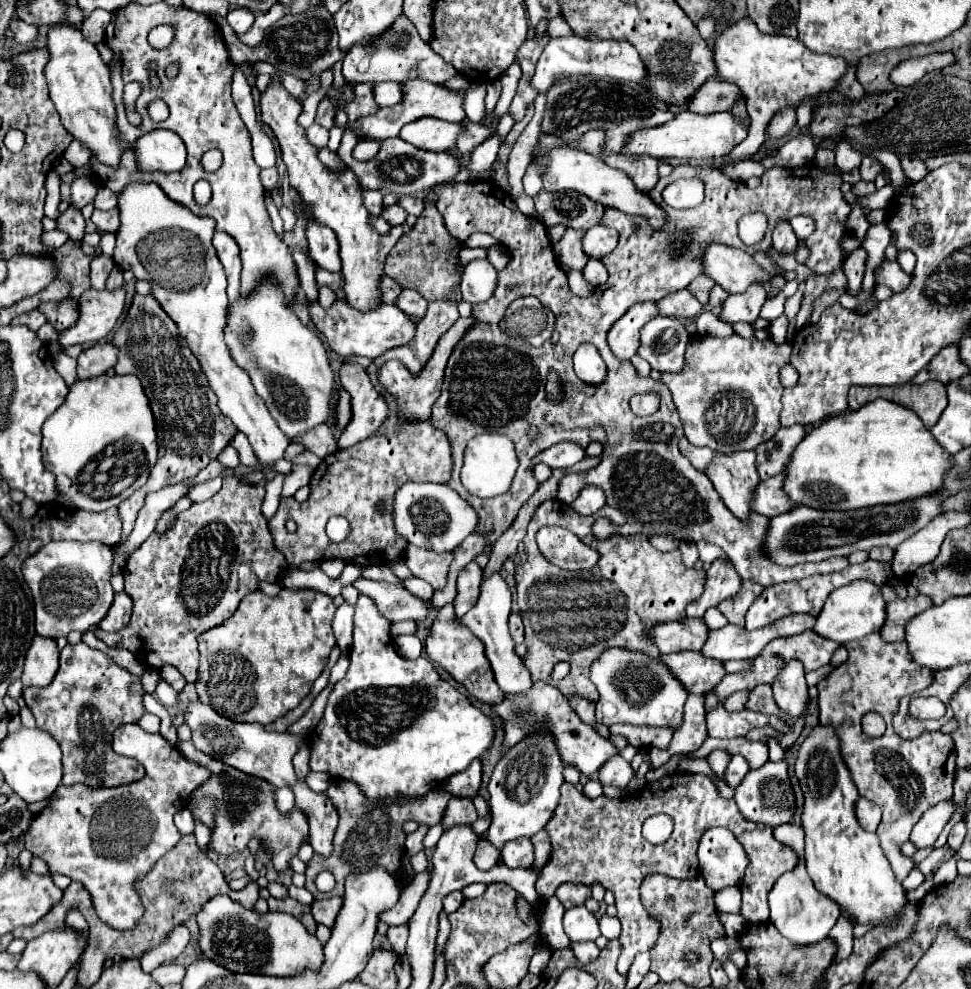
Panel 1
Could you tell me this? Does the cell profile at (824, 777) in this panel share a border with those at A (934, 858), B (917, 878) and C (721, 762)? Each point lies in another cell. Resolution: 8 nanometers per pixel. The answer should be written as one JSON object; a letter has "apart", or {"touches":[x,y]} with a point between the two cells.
{"A":"apart","B":{"touches":[903,888]},"C":"apart"}

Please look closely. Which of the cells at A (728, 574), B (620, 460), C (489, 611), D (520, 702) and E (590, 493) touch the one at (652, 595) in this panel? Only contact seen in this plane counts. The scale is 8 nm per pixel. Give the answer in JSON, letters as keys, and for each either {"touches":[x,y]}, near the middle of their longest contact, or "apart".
{"A":{"touches":[698,597]},"B":{"touches":[562,501]},"C":{"touches":[527,669]},"D":{"touches":[552,686]},"E":{"touches":[585,514]}}

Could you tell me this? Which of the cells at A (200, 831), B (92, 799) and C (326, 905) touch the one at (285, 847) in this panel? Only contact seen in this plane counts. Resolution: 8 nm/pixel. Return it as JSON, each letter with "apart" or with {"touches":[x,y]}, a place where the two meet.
{"A":{"touches":[208,839]},"B":{"touches":[198,764]},"C":"apart"}

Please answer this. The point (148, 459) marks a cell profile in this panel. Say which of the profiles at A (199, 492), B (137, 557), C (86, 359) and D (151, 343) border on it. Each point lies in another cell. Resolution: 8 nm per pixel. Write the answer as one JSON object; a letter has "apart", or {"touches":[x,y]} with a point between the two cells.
{"A":"apart","B":"apart","C":{"touches":[93,376]},"D":{"touches":[155,429]}}

